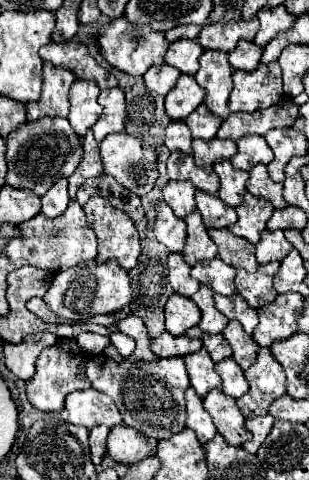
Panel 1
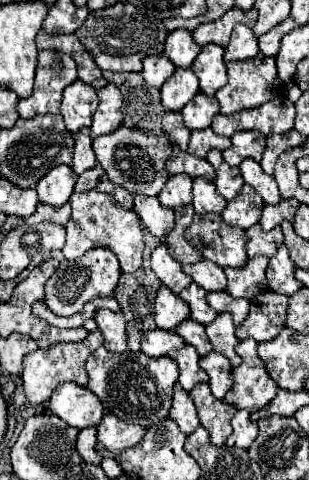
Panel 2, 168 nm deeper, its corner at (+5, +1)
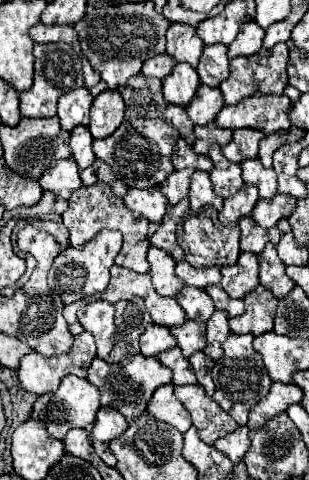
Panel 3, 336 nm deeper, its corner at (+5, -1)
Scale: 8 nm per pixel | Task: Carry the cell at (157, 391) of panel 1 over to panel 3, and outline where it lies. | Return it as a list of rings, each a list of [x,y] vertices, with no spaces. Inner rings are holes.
[[[136,354],[134,358],[132,356],[124,358],[118,364],[110,364],[102,358],[94,358],[88,368],[88,382],[100,390],[102,406],[112,406],[130,422],[136,416],[148,412],[148,402],[152,400],[154,390],[172,382],[172,370],[164,366],[158,358],[146,358],[142,354]]]

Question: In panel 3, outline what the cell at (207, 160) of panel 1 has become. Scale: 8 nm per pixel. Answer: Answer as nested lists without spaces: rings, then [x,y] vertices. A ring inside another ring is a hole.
[[[216,124],[194,126],[194,134],[196,134],[196,144],[194,144],[196,154],[208,154],[210,146],[214,146],[214,144],[224,146],[232,140],[232,130],[218,128]]]

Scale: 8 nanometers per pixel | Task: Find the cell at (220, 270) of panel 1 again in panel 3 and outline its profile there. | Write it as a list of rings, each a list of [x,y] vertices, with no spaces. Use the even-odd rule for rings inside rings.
[[[186,260],[176,264],[176,274],[188,284],[196,288],[206,288],[210,284],[220,284],[218,268],[192,268]]]

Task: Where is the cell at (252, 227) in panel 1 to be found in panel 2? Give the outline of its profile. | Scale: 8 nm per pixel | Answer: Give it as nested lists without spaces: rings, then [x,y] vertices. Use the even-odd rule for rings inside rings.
[[[244,184],[238,198],[230,200],[228,206],[224,208],[222,220],[230,226],[238,226],[238,228],[246,230],[260,222],[262,208],[264,208],[264,202],[262,202],[260,194],[252,186]]]

